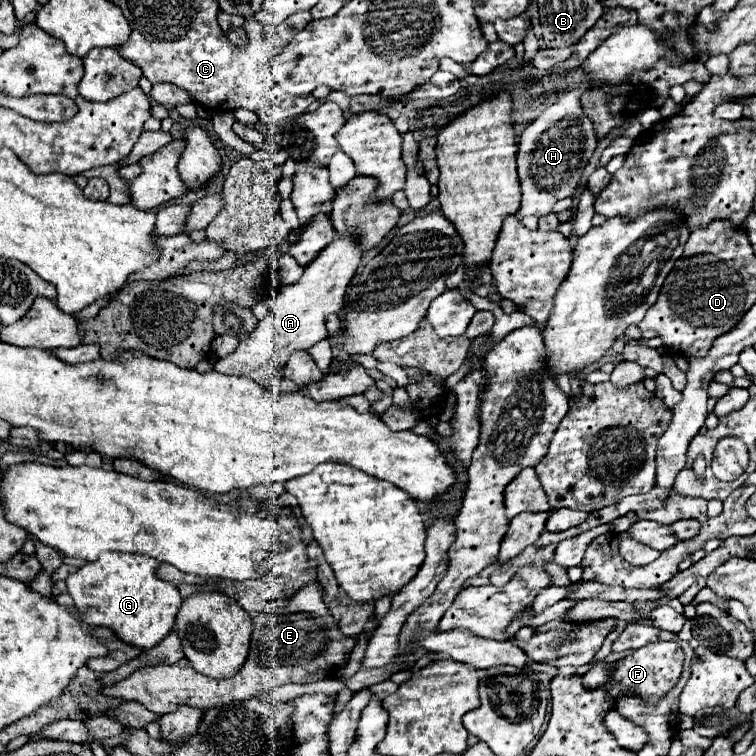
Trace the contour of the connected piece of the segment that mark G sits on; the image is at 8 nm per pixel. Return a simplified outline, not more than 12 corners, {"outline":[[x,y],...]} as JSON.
{"outline":[[104,552],[66,584],[80,620],[140,650],[182,604],[144,554]]}

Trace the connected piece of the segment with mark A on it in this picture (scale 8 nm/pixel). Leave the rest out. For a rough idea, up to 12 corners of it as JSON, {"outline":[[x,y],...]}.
{"outline":[[344,234],[278,290],[214,370],[280,382],[294,350],[328,336],[362,248]]}

